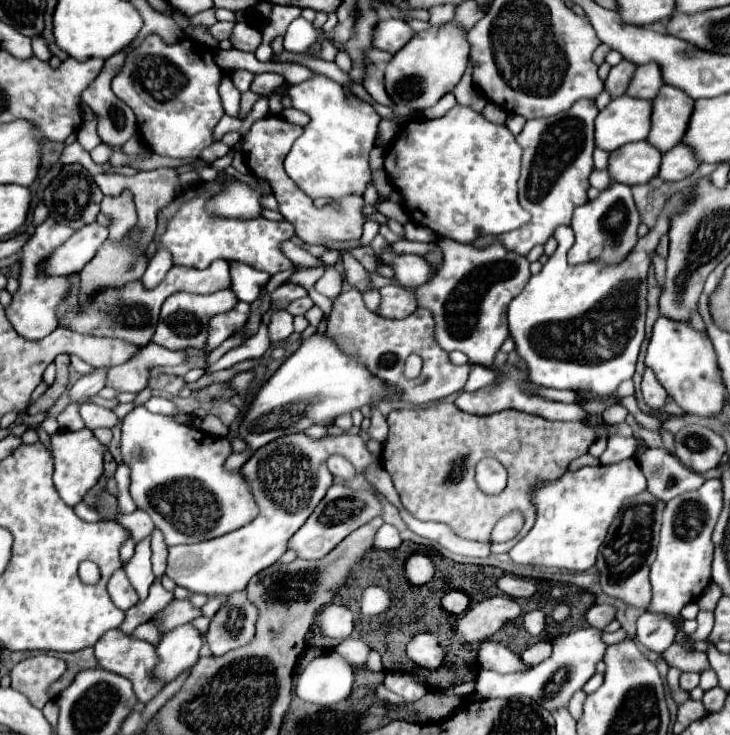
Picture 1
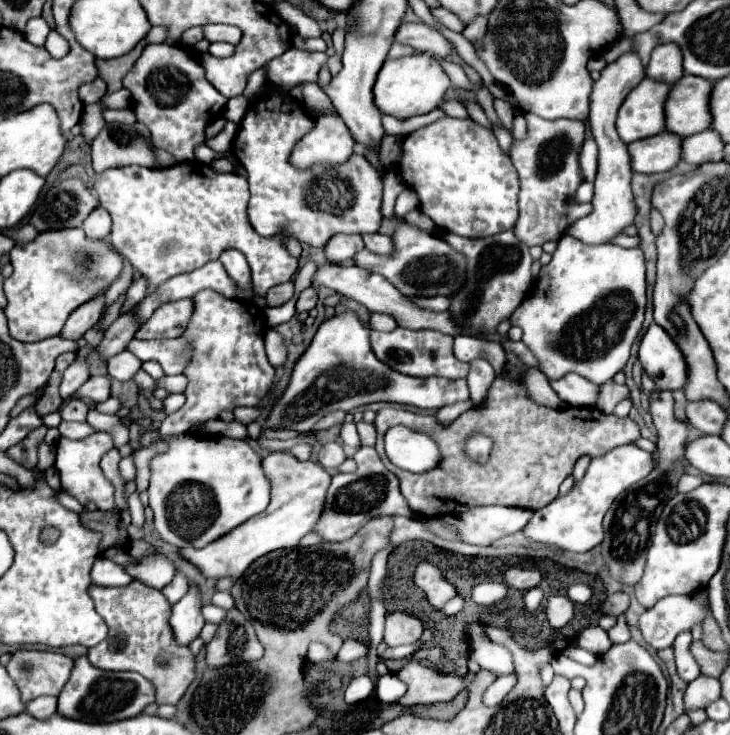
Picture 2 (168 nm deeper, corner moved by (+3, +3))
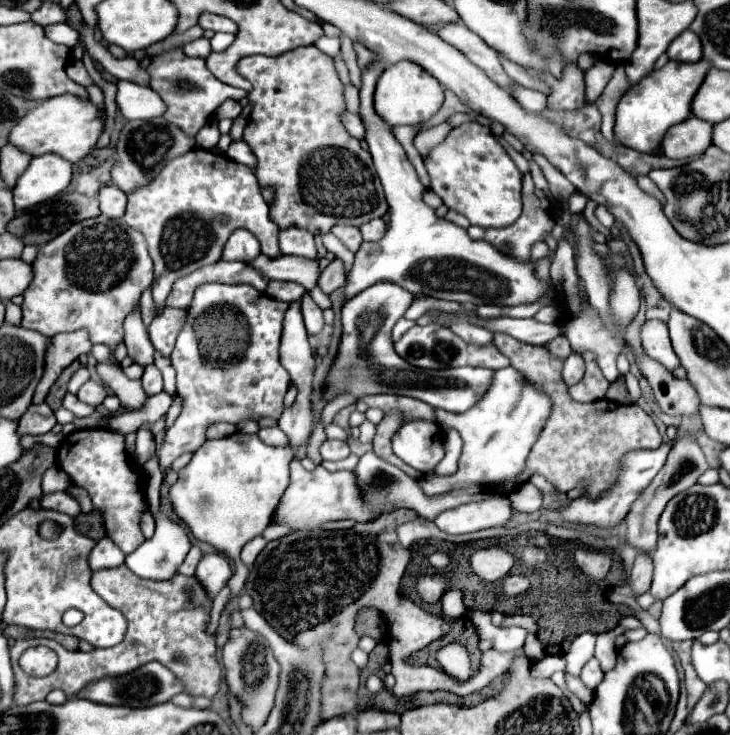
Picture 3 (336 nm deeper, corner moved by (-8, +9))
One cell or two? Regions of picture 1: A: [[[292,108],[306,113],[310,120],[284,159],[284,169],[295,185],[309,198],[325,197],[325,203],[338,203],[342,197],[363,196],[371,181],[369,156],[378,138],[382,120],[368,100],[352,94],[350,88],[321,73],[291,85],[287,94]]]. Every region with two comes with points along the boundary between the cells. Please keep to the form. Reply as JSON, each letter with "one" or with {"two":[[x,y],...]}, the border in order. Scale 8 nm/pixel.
{"A":"one"}

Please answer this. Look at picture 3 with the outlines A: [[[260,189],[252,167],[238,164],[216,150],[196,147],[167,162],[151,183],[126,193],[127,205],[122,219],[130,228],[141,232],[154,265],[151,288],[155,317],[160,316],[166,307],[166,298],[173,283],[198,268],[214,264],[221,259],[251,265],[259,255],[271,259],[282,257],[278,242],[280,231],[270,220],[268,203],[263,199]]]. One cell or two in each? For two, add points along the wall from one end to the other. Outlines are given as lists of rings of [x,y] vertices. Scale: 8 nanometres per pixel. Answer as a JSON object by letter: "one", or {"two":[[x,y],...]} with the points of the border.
{"A":{"two":[[262,254],[256,239],[246,229],[239,228],[226,240],[220,255],[221,258]]}}

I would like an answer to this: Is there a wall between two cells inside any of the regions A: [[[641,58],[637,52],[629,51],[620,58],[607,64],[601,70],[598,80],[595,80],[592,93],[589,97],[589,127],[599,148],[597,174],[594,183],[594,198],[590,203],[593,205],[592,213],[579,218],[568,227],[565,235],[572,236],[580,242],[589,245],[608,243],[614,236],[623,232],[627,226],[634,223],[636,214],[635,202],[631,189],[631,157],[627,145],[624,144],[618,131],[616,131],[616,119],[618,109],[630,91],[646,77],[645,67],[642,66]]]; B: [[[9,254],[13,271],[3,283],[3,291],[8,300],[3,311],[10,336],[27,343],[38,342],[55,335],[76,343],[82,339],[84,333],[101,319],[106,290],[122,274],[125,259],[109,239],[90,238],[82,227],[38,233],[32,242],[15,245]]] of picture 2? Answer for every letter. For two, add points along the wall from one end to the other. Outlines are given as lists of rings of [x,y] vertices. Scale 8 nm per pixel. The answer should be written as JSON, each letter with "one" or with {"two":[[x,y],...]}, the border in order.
{"A":"one","B":{"two":[[104,297],[101,296],[90,300],[77,308],[67,318],[59,334]]}}

